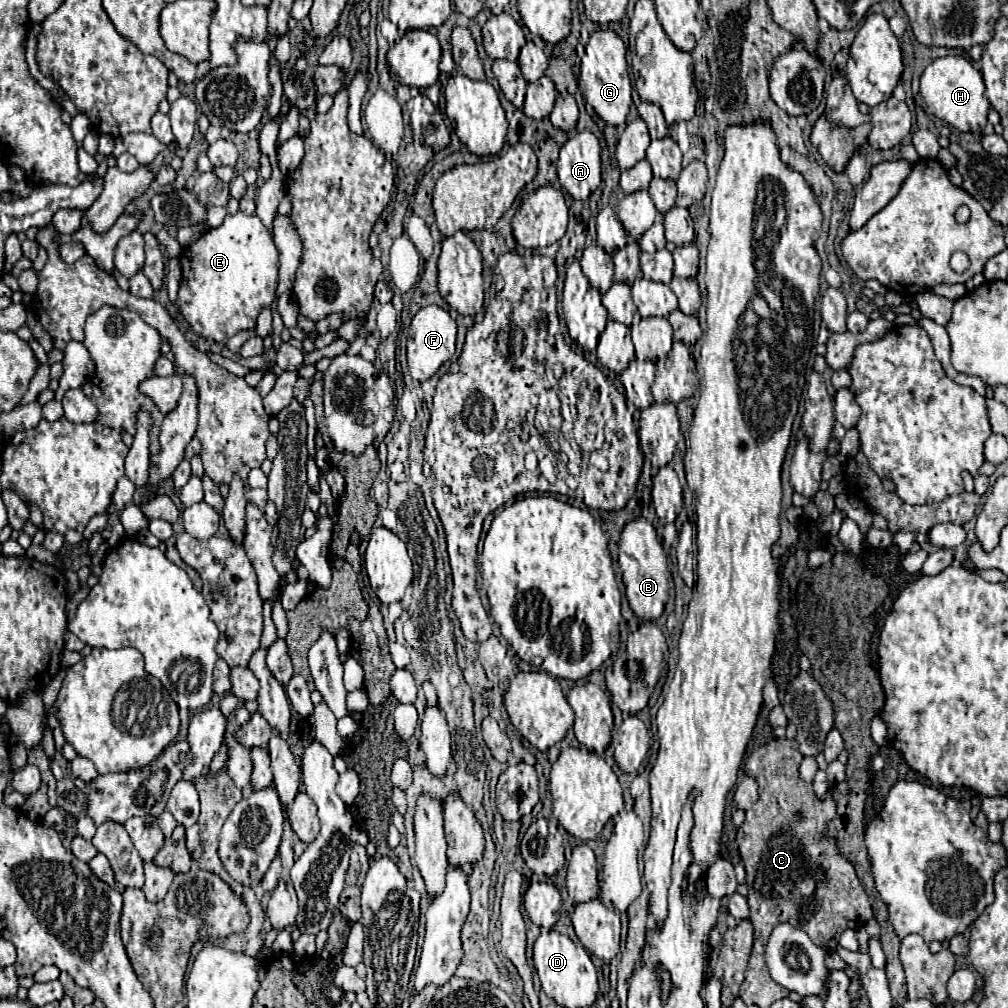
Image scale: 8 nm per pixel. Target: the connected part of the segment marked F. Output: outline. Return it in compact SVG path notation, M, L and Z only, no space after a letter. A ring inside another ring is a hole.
M425 306L415 314L407 338L407 364L413 380L417 382L429 380L439 370L439 366L455 354L455 336L457 336L457 326L447 310L439 306Z

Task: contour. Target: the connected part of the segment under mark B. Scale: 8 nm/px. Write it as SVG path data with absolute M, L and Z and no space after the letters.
M637 518L625 526L619 544L619 568L623 572L627 600L635 616L643 622L659 618L663 614L665 602L669 600L669 568L655 528L645 518Z

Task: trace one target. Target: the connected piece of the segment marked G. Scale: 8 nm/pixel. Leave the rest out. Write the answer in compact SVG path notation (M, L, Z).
M597 30L589 44L585 46L585 56L581 60L581 86L585 92L587 102L593 106L593 110L611 126L625 124L625 118L629 114L629 108L633 104L631 100L631 78L627 70L625 60L625 44L613 30Z

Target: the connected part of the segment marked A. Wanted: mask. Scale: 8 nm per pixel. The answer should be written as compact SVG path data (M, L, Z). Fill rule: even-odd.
M587 130L573 134L561 148L557 174L561 188L573 200L587 200L601 184L599 152L599 140Z

